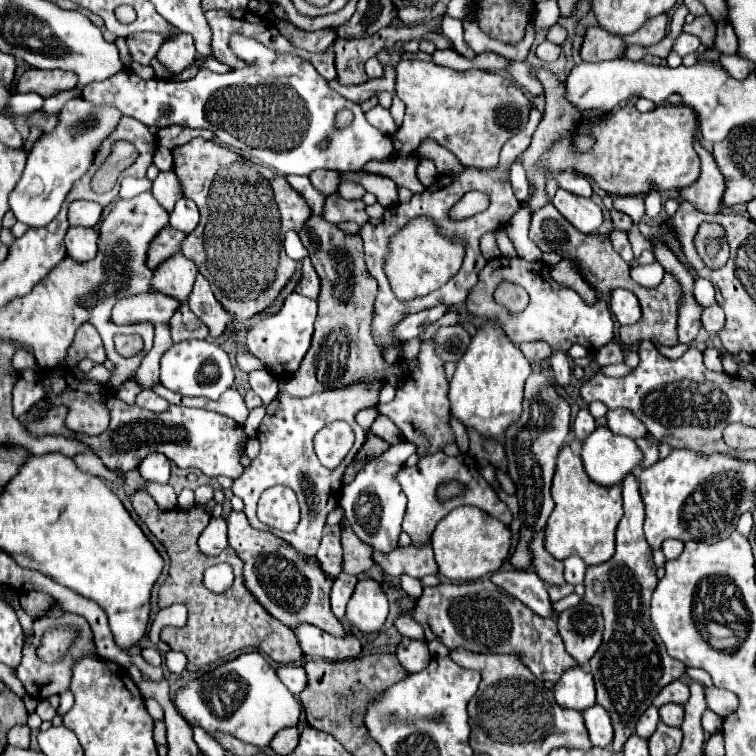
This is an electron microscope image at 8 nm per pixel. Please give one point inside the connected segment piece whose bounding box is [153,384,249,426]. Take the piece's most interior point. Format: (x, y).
(231, 404)

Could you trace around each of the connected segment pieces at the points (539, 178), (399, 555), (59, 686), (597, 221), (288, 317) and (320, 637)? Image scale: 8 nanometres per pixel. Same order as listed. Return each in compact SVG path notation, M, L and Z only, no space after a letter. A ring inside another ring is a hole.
M535 68L535 72L537 72L537 80L543 84L543 90L545 90L545 114L543 114L543 120L541 120L541 124L537 126L535 134L533 134L533 140L531 140L529 148L521 154L522 164L526 170L528 180L535 184L535 196L533 196L533 200L531 200L533 210L537 210L537 208L541 208L543 204L547 204L547 194L545 194L545 182L547 182L547 178L543 178L543 172L545 172L545 170L543 170L543 168L535 168L535 170L533 170L537 158L543 156L545 148L547 148L547 150L551 148L551 142L555 142L555 136L559 138L559 136L563 136L563 132L569 134L569 132L575 128L577 120L581 118L579 112L573 110L573 108L565 102L565 98L563 98L563 82L561 82L561 80L559 80L555 74L551 74L549 70L539 70L539 68Z
M425 542L423 546L409 544L405 548L389 552L387 556L373 552L373 560L393 578L399 578L401 574L407 574L411 578L423 578L427 574L437 574L439 570L429 542Z
M65 612L61 618L37 618L35 624L33 624L33 630L35 630L33 640L29 640L29 642L25 644L25 648L23 648L23 660L21 660L19 668L17 668L17 676L19 676L19 680L23 682L27 694L31 694L31 696L37 698L37 700L45 700L45 698L49 698L49 696L53 696L53 694L61 694L61 692L69 690L71 664L83 656L83 654L65 654L61 660L51 662L51 664L39 660L39 656L37 656L37 648L39 648L39 644L41 644L43 634L49 632L49 630L53 630L53 628L57 628L59 624L65 624L65 626L75 626L75 624L79 624L79 628L81 628L81 638L87 640L87 644L81 644L81 646L85 646L87 652L93 650L93 648L91 648L93 634L91 634L91 628L89 628L89 624L87 624L85 618L81 618L81 616L77 616L77 614L69 614L69 612Z
M561 188L553 198L553 206L583 234L595 234L603 222L603 212L591 198L581 198Z
M293 292L285 298L285 302L277 314L251 320L251 324L247 326L247 348L263 364L289 368L289 364L295 362L295 370L297 370L311 344L315 318L317 318L317 300L305 298L297 292Z
M299 624L293 628L293 632L305 656L329 662L345 662L359 658L361 654L361 644L353 634L349 634L347 638L337 638L309 624Z

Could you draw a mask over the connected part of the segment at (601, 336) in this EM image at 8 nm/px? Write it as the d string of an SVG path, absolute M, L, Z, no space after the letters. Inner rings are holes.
M495 258L495 260L489 260L487 266L481 270L479 282L471 290L465 306L475 316L499 318L505 326L507 336L515 344L545 340L551 346L551 350L563 348L563 352L567 352L573 344L581 344L589 352L597 352L599 348L609 344L615 336L613 334L613 318L611 318L607 302L603 298L597 298L595 304L587 304L585 300L581 300L581 296L575 290L563 288L561 284L555 284L555 280L551 280L549 266L541 260L539 262L527 262L523 258L511 258L511 260L509 258ZM503 280L515 282L515 284L523 286L529 292L529 306L523 312L511 314L505 306L499 306L493 300L493 290Z

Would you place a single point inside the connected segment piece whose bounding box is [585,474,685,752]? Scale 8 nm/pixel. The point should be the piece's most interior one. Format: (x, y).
(631, 666)

